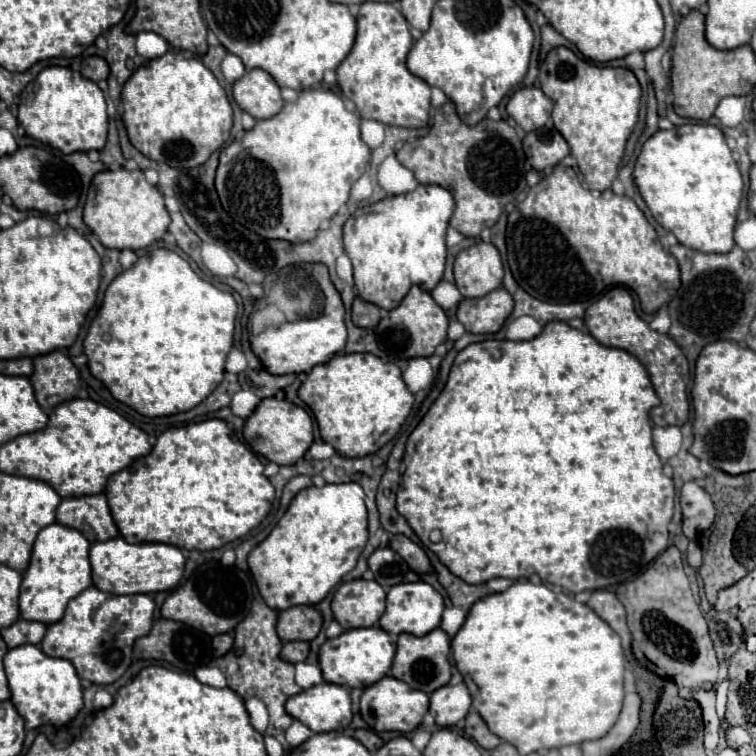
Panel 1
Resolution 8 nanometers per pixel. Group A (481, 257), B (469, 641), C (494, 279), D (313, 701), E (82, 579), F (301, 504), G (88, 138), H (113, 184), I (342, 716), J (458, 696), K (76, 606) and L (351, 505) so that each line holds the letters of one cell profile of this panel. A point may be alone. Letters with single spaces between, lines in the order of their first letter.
A C
B
D I
E
F L
G
H
J
K

